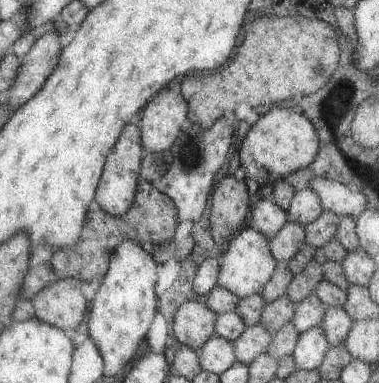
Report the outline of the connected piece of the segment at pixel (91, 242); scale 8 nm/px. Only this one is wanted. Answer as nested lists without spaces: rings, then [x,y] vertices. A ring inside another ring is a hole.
[[[138,181],[133,205],[129,207],[127,213],[120,216],[112,216],[101,208],[97,210],[87,210],[81,237],[71,249],[56,249],[49,257],[49,267],[52,271],[53,279],[63,277],[71,278],[71,271],[75,271],[75,279],[80,281],[101,281],[105,275],[108,259],[112,250],[124,239],[131,239],[135,243],[151,243],[151,257],[156,264],[167,263],[167,261],[178,261],[183,263],[191,253],[193,240],[190,235],[181,241],[172,238],[174,227],[177,222],[176,209],[173,202],[146,181]]]

